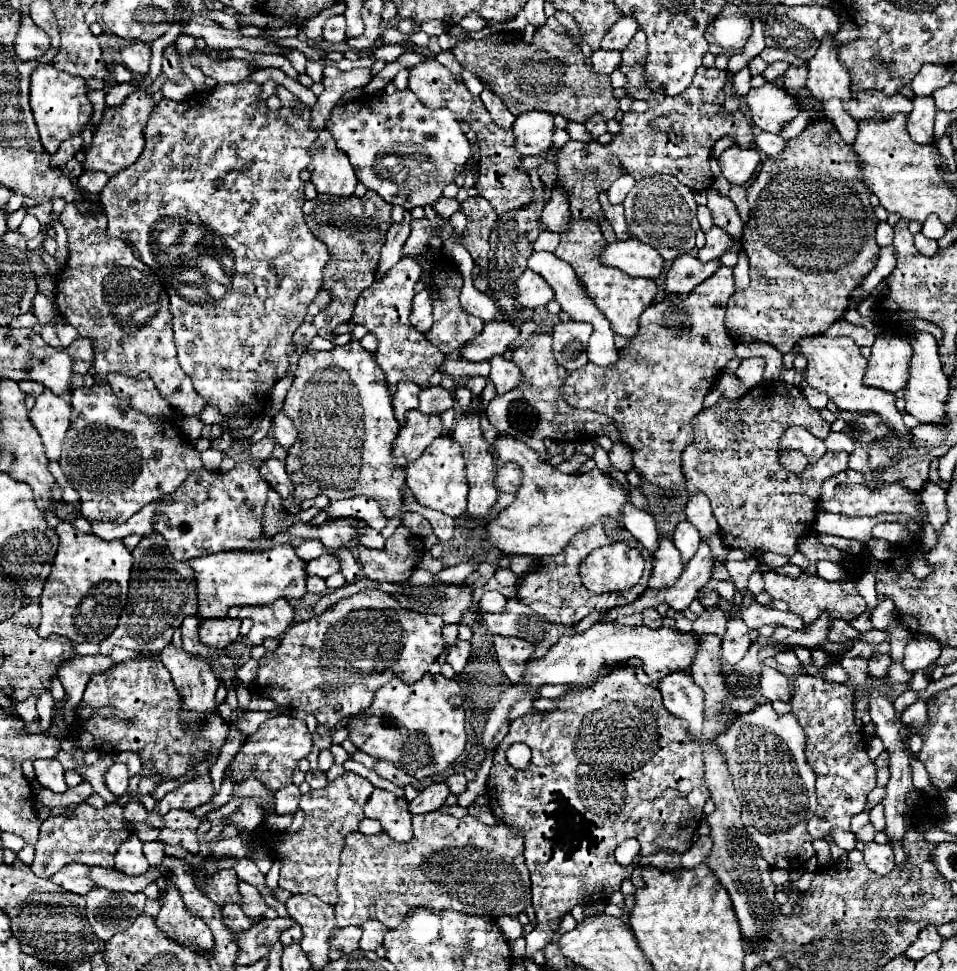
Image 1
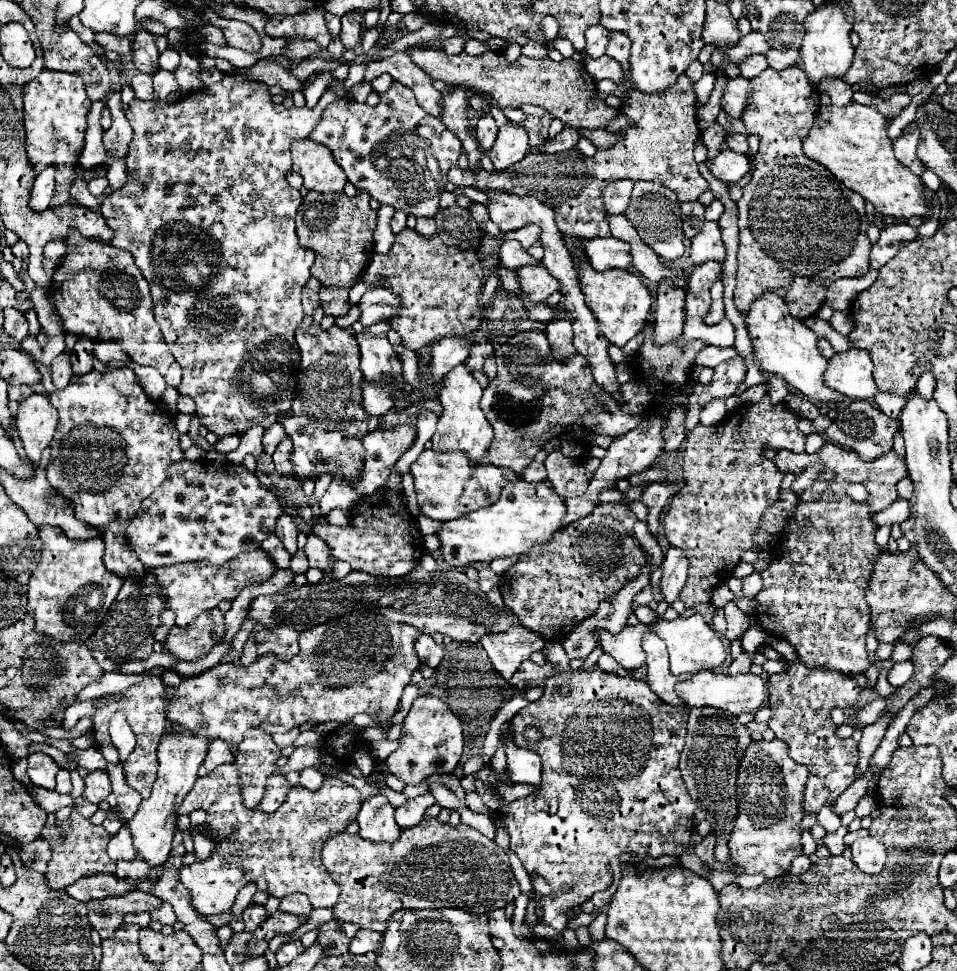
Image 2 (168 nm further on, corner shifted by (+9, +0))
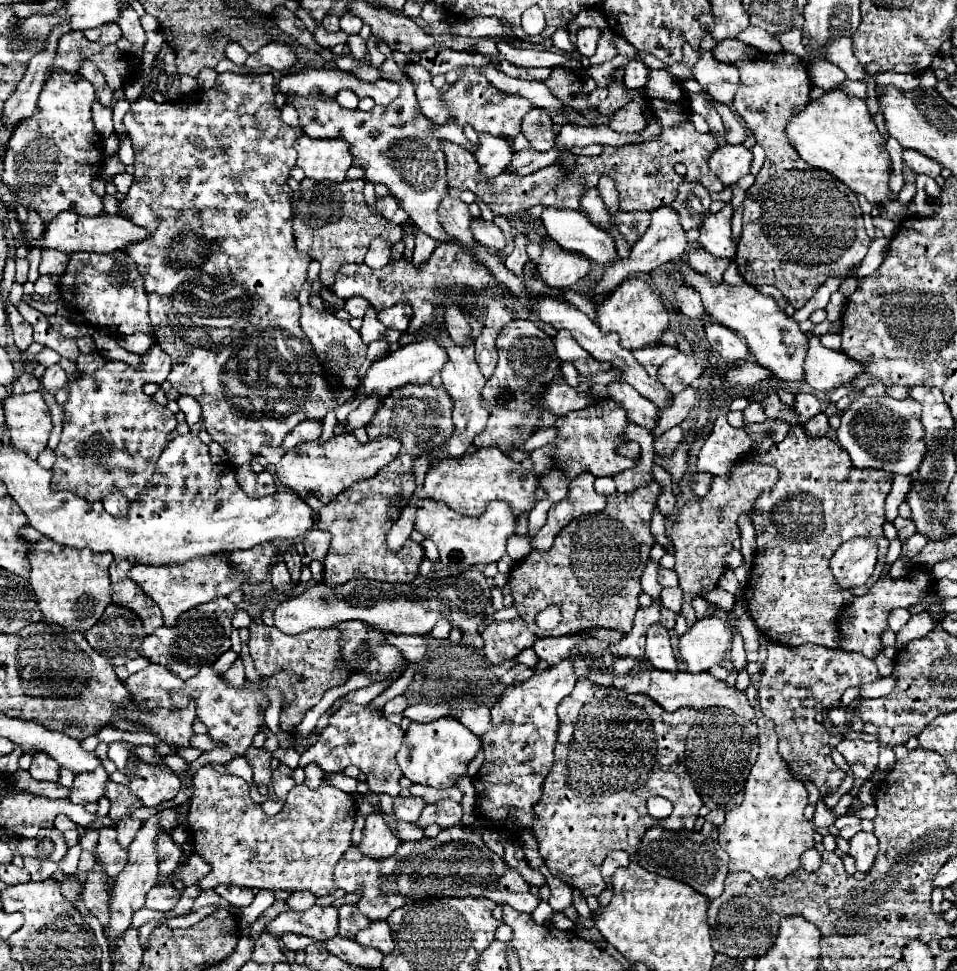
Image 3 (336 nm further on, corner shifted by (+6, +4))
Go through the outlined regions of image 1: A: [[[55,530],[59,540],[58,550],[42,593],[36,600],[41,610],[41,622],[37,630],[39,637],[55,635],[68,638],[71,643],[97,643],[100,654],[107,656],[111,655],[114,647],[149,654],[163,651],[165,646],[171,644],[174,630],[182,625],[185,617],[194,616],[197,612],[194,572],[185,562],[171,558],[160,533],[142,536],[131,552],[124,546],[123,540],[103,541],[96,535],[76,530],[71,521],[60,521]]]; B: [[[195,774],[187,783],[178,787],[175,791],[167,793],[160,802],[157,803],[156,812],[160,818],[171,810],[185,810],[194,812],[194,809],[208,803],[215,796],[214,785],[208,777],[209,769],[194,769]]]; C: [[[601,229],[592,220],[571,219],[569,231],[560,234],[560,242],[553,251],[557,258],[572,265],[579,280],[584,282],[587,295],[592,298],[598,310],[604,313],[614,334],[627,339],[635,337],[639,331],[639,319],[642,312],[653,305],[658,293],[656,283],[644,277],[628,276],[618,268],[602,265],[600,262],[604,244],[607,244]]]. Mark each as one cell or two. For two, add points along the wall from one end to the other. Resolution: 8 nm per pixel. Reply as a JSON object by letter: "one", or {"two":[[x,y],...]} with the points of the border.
{"A":{"two":[[131,552],[132,567],[123,609],[115,627],[99,644]]},"B":"one","C":"one"}

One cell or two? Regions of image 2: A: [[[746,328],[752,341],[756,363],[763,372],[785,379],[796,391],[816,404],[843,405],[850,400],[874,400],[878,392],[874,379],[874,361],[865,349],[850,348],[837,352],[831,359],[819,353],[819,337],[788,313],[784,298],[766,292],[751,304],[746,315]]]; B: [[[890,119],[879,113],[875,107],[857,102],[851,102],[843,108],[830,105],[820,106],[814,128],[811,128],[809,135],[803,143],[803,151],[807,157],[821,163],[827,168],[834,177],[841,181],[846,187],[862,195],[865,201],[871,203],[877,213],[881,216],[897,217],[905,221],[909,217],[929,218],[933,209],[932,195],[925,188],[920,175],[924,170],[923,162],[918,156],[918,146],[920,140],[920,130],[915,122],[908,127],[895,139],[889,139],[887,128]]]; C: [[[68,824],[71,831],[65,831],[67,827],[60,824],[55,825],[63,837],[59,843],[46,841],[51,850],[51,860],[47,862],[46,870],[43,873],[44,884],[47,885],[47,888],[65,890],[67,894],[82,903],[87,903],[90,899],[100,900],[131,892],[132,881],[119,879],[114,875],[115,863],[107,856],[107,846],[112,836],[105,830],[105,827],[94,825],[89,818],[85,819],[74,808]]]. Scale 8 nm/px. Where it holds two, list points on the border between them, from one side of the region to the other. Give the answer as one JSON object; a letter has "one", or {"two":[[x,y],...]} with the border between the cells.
{"A":{"two":[[830,359],[829,366],[825,372],[825,382],[842,393],[847,400]]},"B":{"two":[[894,142],[894,155],[919,176]]},"C":{"two":[[113,874],[103,872],[84,874],[67,884],[64,889]]}}

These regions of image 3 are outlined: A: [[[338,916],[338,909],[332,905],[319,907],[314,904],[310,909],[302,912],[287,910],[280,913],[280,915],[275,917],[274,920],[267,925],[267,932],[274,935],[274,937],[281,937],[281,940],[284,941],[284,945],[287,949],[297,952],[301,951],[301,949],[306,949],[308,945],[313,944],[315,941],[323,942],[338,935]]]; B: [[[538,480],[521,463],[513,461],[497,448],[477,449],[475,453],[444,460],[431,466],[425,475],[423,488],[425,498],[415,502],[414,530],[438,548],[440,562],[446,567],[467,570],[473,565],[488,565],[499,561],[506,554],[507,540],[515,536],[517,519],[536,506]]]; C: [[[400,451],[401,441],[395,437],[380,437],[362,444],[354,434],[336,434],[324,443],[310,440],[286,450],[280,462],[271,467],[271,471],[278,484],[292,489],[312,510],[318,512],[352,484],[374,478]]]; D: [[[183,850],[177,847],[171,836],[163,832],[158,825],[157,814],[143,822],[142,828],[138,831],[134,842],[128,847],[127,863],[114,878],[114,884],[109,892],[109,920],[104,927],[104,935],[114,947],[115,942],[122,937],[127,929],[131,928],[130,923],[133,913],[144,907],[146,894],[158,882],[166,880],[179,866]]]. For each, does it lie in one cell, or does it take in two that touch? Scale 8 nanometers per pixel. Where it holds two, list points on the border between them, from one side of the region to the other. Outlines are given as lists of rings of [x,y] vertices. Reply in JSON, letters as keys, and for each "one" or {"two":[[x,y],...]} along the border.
{"A":{"two":[[281,937],[286,932],[291,931],[305,933],[315,940]]},"B":{"two":[[426,497],[472,517],[477,517],[492,501],[503,500],[516,520]]},"C":"one","D":{"two":[[163,832],[160,832],[154,838],[157,882]]}}

